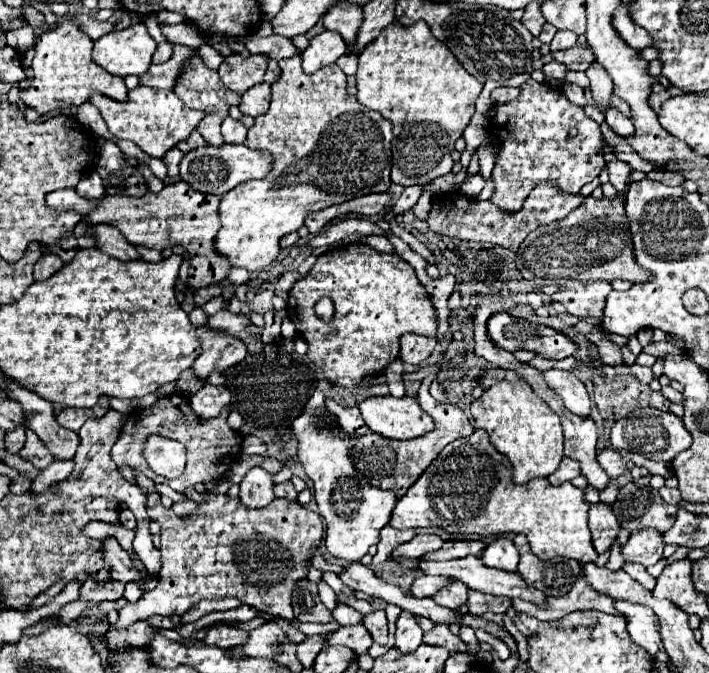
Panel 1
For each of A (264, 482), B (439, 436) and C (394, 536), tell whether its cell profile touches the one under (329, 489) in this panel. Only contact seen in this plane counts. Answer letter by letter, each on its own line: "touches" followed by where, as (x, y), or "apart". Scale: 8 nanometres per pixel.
A: apart
B: touches (363, 474)
C: touches (380, 531)

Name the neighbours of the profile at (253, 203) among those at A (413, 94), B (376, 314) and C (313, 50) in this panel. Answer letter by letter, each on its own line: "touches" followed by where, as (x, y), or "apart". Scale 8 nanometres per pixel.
A: touches (385, 119)
B: apart
C: touches (313, 72)

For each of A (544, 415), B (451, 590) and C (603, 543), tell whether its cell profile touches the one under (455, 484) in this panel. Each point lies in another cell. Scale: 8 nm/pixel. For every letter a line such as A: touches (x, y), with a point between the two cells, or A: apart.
A: touches (507, 457)
B: apart
C: touches (591, 532)

